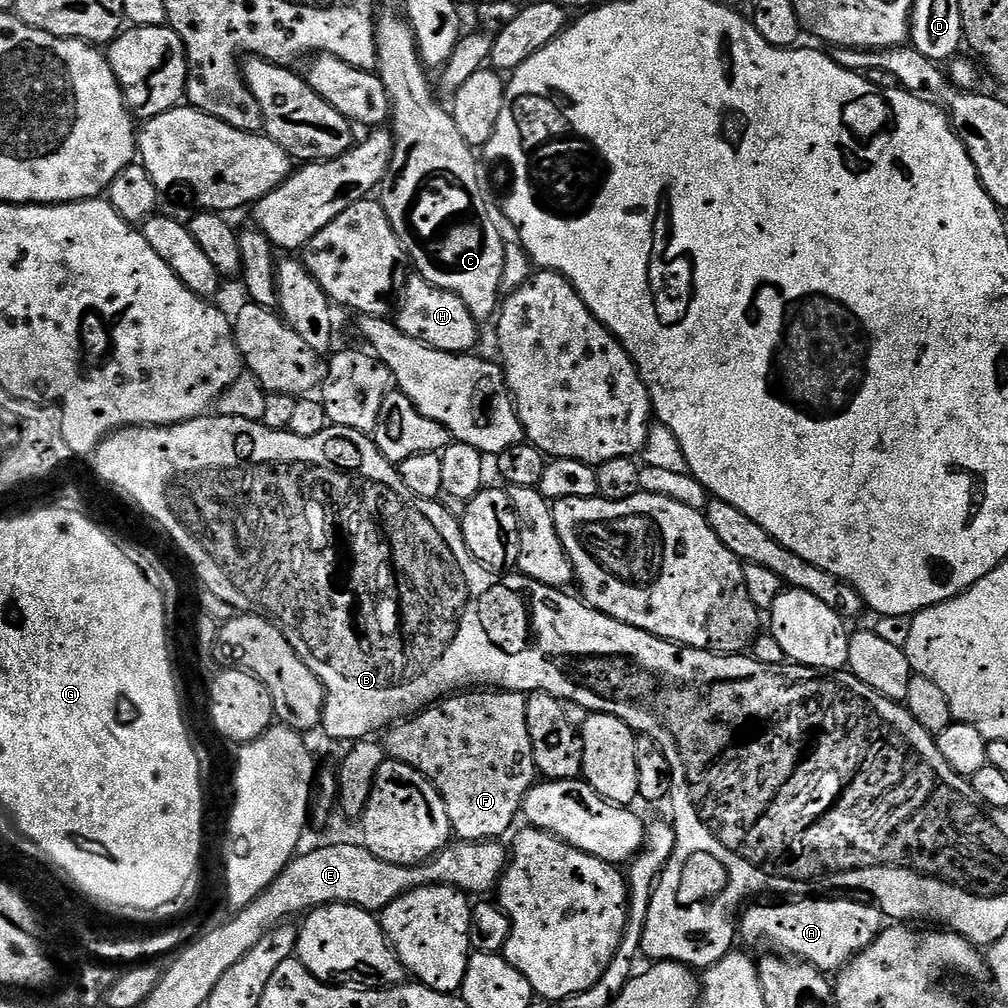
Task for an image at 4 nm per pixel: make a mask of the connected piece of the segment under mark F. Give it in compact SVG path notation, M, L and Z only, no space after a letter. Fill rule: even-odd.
M464 690L411 718L388 725L383 733L385 757L414 766L438 790L442 802L446 802L446 814L450 814L456 840L500 840L513 831L512 823L521 815L526 794L538 782L526 722L527 705L528 696L523 692Z

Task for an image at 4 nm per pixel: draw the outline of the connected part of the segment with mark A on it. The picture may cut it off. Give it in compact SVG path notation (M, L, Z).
M796 898L791 902L780 902L784 904L768 904L765 908L752 908L748 913L743 913L742 919L738 924L738 932L748 944L760 944L765 940L769 944L769 949L775 950L780 954L787 954L789 957L795 958L805 964L813 964L816 968L820 969L821 972L825 974L836 974L839 973L841 968L844 968L851 960L858 955L862 950L866 950L866 946L870 946L876 940L876 937L880 935L882 931L882 913L879 907L873 906L871 903L859 904L856 900L828 900L832 898Z

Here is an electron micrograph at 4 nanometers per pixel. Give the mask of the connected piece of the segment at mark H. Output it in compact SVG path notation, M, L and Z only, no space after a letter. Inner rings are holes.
M419 274L409 275L399 297L394 319L400 329L410 334L410 338L418 338L423 344L443 352L471 353L475 349L472 347L475 346L476 339L480 336L479 330L476 329L479 328L478 322L472 317L470 310L466 310L466 302L462 302L458 294L436 288Z

